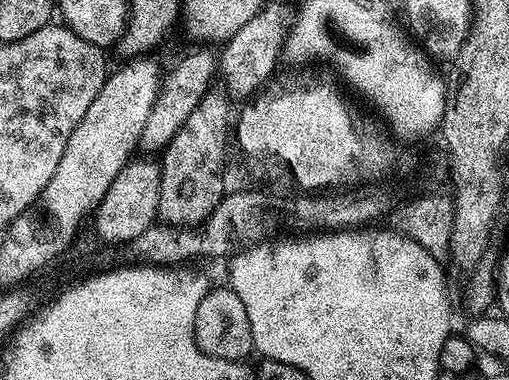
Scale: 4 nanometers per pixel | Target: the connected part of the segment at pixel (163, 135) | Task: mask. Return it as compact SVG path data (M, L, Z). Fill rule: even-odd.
M212 47L198 49L184 56L176 67L163 78L158 97L150 111L149 120L142 131L140 147L148 153L158 153L168 146L174 134L181 129L183 122L194 113L195 106L213 86L214 75L219 72L219 50ZM156 151L156 152L152 152Z

